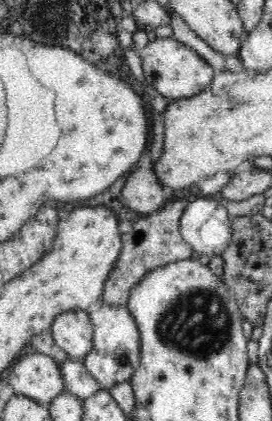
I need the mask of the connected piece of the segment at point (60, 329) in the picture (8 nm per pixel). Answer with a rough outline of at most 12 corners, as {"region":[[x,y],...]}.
{"region":[[83,309],[59,313],[50,329],[68,358],[83,363],[93,325]]}

